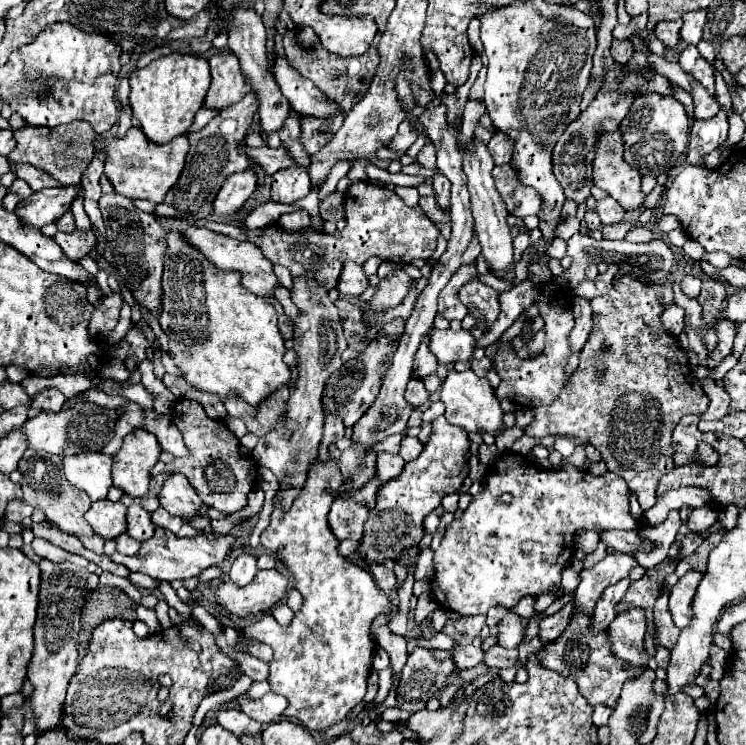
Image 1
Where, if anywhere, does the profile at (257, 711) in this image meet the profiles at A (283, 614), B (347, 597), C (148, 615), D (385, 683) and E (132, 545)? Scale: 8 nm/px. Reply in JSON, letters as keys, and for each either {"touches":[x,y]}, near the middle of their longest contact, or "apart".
{"A":"apart","B":{"touches":[284,697]},"C":"apart","D":"apart","E":"apart"}

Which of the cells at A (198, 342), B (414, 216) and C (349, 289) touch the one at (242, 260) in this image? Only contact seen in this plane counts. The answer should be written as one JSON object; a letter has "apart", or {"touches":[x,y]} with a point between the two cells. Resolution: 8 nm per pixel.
{"A":{"touches":[220,268]},"B":{"touches":[262,251]},"C":"apart"}

